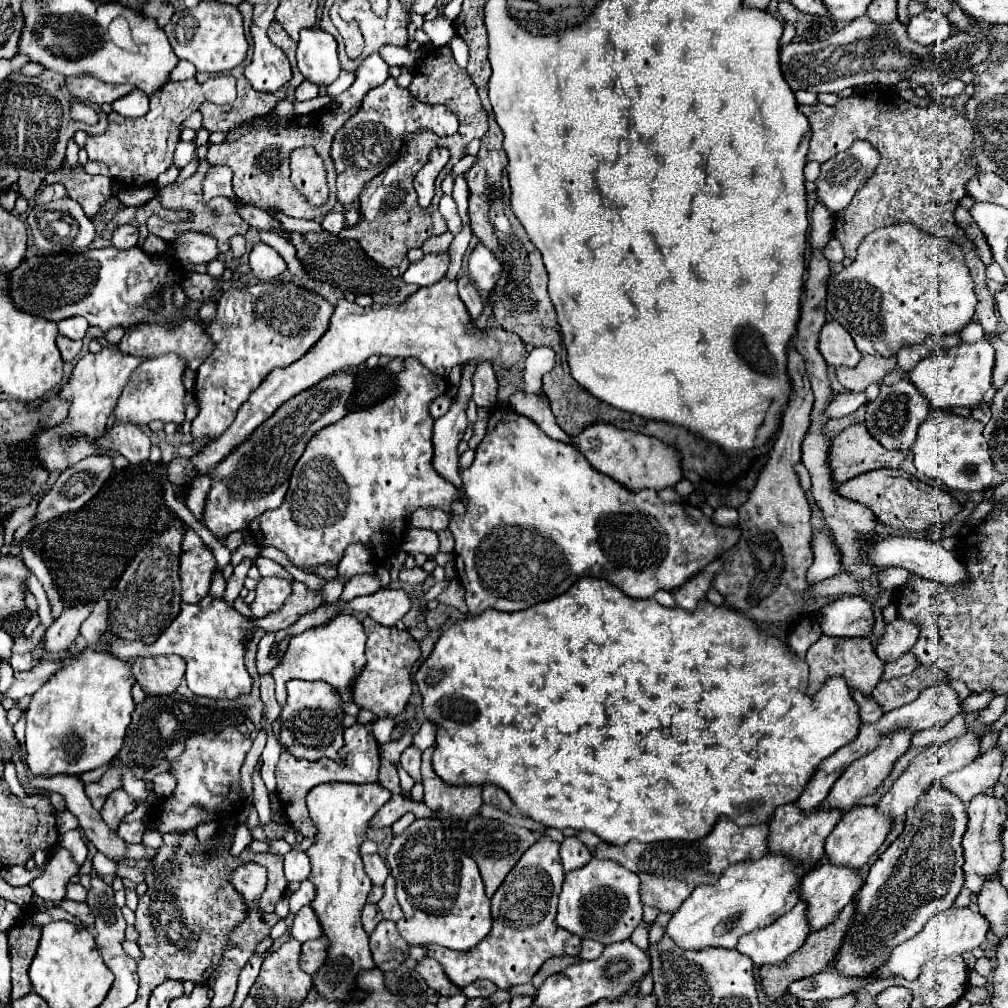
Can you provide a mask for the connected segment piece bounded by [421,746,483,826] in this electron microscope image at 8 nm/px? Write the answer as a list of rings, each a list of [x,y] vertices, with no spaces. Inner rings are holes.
[[[435,746],[427,748],[423,752],[423,764],[421,764],[421,776],[425,786],[425,804],[437,812],[439,820],[445,822],[457,822],[463,826],[469,816],[479,812],[481,800],[481,786],[451,786],[445,784],[431,766]]]

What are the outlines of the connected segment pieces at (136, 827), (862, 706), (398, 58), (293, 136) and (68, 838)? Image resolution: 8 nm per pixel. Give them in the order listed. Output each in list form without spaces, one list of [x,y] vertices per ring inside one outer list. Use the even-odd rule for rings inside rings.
[[[135,820],[135,822],[123,822],[121,828],[117,830],[117,834],[129,842],[129,844],[141,844],[141,838],[143,838],[143,832],[145,832],[145,824],[141,820]]]
[[[853,690],[853,698],[859,704],[859,716],[861,716],[863,722],[873,724],[873,722],[877,722],[885,714],[883,708],[877,704],[877,700],[873,696],[865,696],[863,692]]]
[[[381,46],[379,54],[389,66],[407,66],[407,68],[415,68],[415,62],[419,62],[421,58],[419,50],[409,52],[407,48],[397,48],[397,46]]]
[[[353,108],[343,114],[335,114],[333,110],[317,110],[307,116],[295,116],[287,124],[277,124],[277,126],[259,126],[243,134],[241,138],[233,142],[223,142],[223,144],[209,144],[207,150],[207,160],[211,164],[227,164],[233,170],[233,192],[247,204],[253,204],[261,210],[267,208],[279,208],[283,214],[291,218],[305,218],[305,220],[321,220],[327,212],[333,210],[337,196],[335,196],[335,172],[333,172],[333,162],[329,160],[327,150],[331,148],[333,134],[341,124],[351,118],[359,108]],[[301,146],[313,146],[317,154],[321,156],[325,170],[327,170],[327,188],[329,188],[329,198],[323,206],[311,206],[301,192],[291,184],[289,180],[289,158],[291,152],[301,148]]]
[[[65,832],[65,834],[59,836],[59,840],[61,840],[61,846],[67,848],[73,854],[73,858],[75,858],[77,864],[85,862],[85,858],[87,858],[87,844],[81,838],[79,832]]]

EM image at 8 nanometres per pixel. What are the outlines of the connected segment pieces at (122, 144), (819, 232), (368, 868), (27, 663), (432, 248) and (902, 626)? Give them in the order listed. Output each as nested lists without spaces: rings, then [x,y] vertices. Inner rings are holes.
[[[229,74],[210,78],[203,84],[193,80],[185,82],[167,82],[157,96],[151,98],[149,112],[141,118],[123,118],[117,112],[109,114],[109,128],[105,134],[109,134],[109,140],[105,142],[105,134],[101,136],[89,136],[85,142],[85,150],[91,156],[89,160],[103,162],[113,178],[121,182],[121,186],[131,188],[139,184],[151,184],[155,178],[165,172],[173,164],[173,150],[179,142],[179,124],[193,114],[201,102],[210,101],[215,104],[229,104],[233,102],[235,92],[235,80]]]
[[[817,204],[811,214],[811,232],[809,232],[811,250],[823,248],[831,236],[833,236],[833,218]]]
[[[369,854],[369,856],[363,856],[363,866],[365,866],[365,872],[367,876],[371,878],[371,882],[375,886],[383,886],[385,878],[389,876],[389,870],[383,862],[383,858],[379,854]]]
[[[27,652],[27,654],[13,654],[9,660],[7,660],[11,666],[13,666],[13,670],[29,670],[31,668],[31,654]]]
[[[443,232],[441,236],[429,238],[429,240],[421,246],[421,250],[423,250],[425,254],[429,254],[429,252],[445,252],[445,250],[449,250],[451,240],[453,240],[453,234],[451,234],[451,232]]]
[[[897,618],[895,622],[887,624],[883,640],[877,644],[875,652],[883,662],[893,662],[897,660],[903,652],[911,650],[913,644],[917,642],[919,636],[919,626],[915,622]]]

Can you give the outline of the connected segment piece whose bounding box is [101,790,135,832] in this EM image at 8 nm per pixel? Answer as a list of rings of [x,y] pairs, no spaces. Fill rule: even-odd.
[[[117,790],[113,792],[113,796],[109,796],[109,800],[105,802],[103,810],[101,810],[101,818],[105,820],[105,824],[115,832],[119,828],[119,824],[123,822],[123,818],[135,810],[135,804],[131,800],[131,796],[125,790]]]

